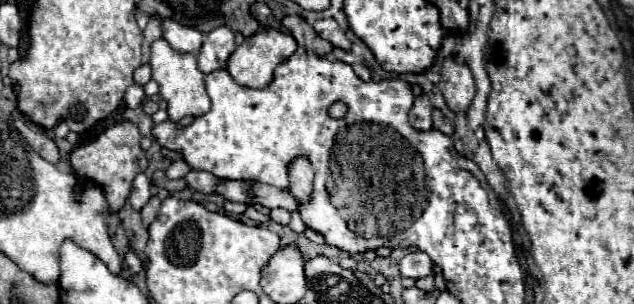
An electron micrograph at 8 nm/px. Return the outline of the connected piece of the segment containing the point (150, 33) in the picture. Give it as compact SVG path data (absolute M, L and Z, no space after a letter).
M151 17L147 23L147 29L143 31L143 63L149 61L149 53L151 53L151 43L157 41L161 37L161 19L159 17Z

